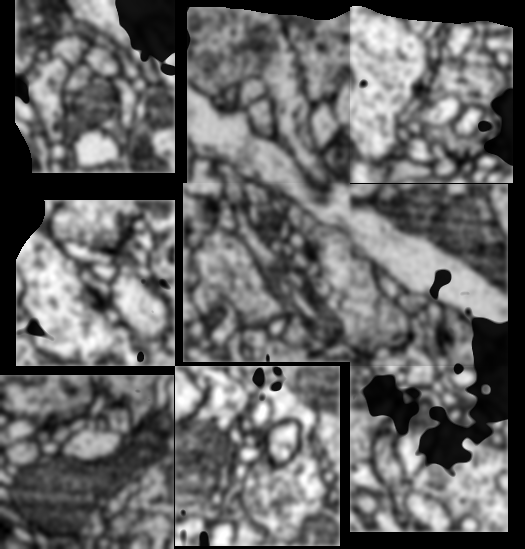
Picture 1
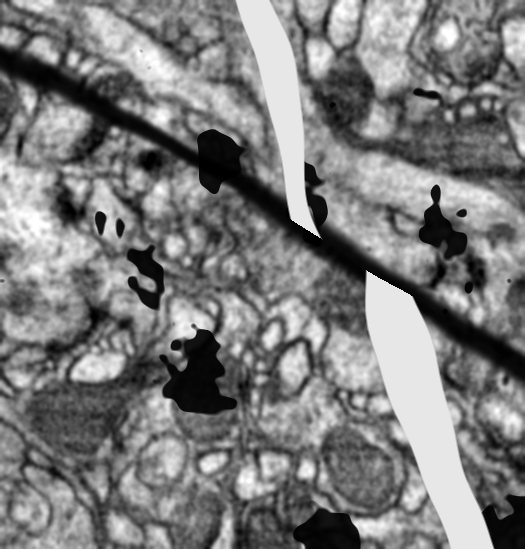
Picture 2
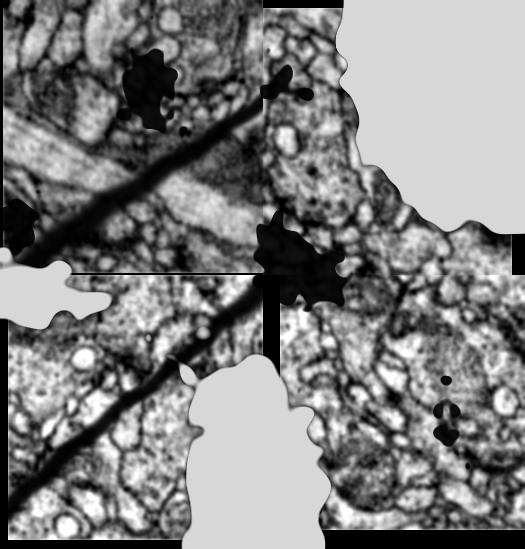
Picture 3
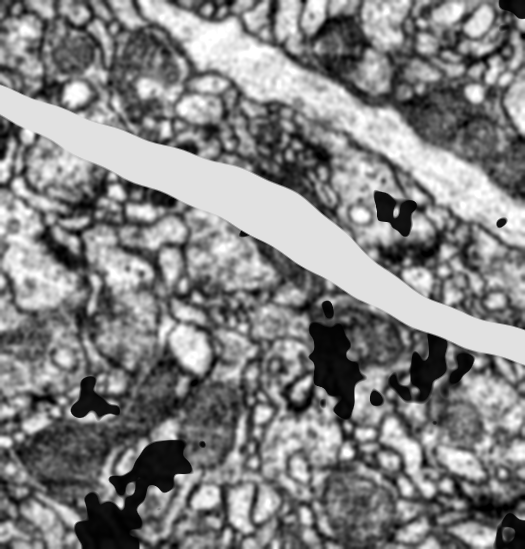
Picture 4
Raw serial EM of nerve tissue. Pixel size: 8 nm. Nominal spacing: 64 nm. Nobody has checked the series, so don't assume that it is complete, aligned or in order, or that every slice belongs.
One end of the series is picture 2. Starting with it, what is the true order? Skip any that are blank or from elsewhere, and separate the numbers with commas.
2, 1, 4, 3

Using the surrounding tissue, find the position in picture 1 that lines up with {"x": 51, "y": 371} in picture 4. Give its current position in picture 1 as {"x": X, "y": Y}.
{"x": 51, "y": 401}

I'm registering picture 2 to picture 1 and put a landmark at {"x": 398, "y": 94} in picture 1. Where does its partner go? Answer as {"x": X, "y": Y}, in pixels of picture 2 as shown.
{"x": 406, "y": 22}

